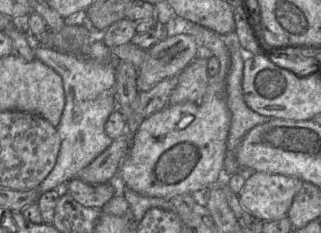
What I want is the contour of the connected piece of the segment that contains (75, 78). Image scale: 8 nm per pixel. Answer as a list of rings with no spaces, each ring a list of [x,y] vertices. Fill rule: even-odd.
[[[101,34],[80,54],[61,53],[39,44],[34,44],[33,50],[38,60],[61,76],[65,94],[65,106],[57,126],[61,138],[59,154],[51,172],[35,188],[43,194],[52,189],[63,190],[81,169],[112,144],[113,139],[105,132],[105,124],[110,114],[116,110],[115,75],[117,62],[122,61],[112,56],[111,49],[103,43]],[[80,55],[85,55],[87,58],[82,59]]]

